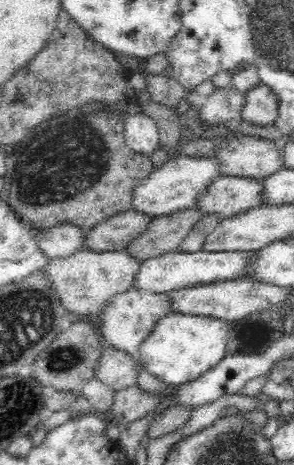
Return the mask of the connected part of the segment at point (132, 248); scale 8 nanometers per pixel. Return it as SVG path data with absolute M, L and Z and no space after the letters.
M196 206L181 211L182 212L176 212L176 214L158 217L154 222L152 222L152 224L150 224L150 228L148 228L142 236L134 239L127 246L125 251L130 256L142 261L169 253L170 251L176 251L179 244L190 236L190 232L194 232L196 226L198 226L206 216L210 216L210 214L202 213L202 211Z

